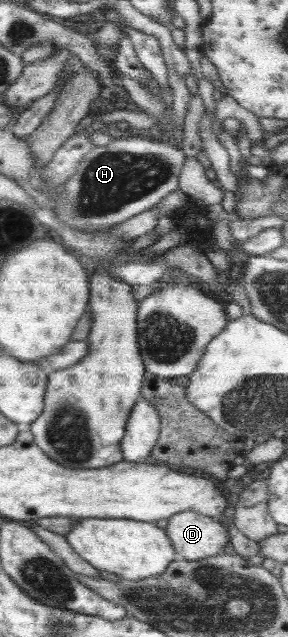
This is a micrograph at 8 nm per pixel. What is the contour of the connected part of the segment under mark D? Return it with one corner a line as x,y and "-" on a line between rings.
189,510
167,518
164,530
178,558
187,561
217,555
224,551
229,541
223,520

